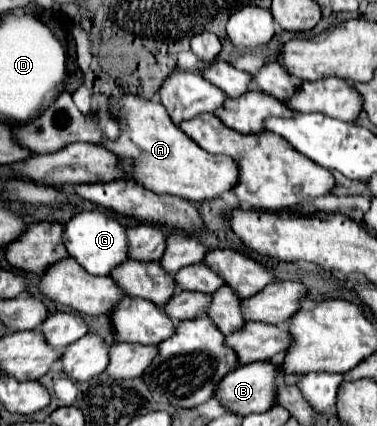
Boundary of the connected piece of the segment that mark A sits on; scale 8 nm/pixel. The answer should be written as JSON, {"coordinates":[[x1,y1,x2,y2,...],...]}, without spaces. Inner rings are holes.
{"coordinates":[[127,94,119,100,119,112,119,122,123,126,121,136,115,142,105,142,105,148,111,148,123,160,123,170,127,170,127,174,131,174,131,178,147,190,201,202,219,198,239,182,237,162,229,156,209,154,199,148,179,126,171,122,161,102]]}

